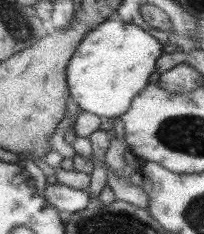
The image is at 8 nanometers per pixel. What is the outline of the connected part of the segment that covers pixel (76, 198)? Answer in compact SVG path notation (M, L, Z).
M61 180L55 184L46 184L43 192L46 201L66 215L92 206L89 191L71 188Z

